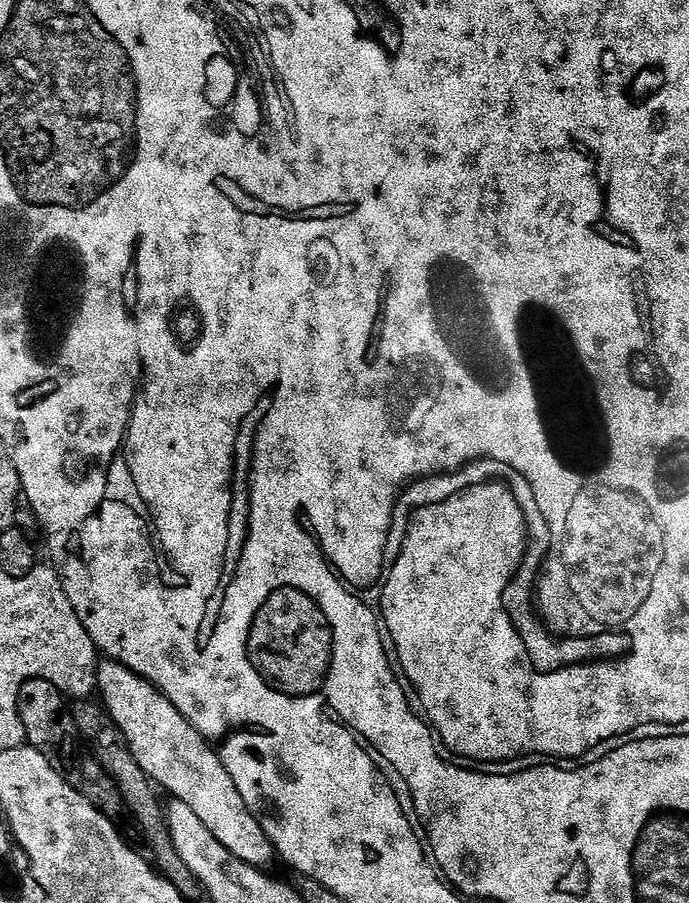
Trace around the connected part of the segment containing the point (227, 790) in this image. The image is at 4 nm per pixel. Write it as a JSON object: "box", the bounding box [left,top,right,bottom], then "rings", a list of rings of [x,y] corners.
{"box":[96,658,274,869],"rings":[[[104,658],[99,661],[96,687],[108,716],[120,727],[138,766],[142,766],[149,780],[161,789],[164,787],[171,799],[186,802],[186,806],[202,818],[202,826],[206,826],[234,858],[252,868],[267,869],[267,864],[274,860],[270,838],[266,838],[262,826],[254,814],[250,814],[246,802],[242,802],[242,794],[238,794],[234,778],[226,774],[226,766],[222,766],[217,749],[206,743],[204,736],[192,728],[188,719],[157,692],[153,684],[117,660]]]}

